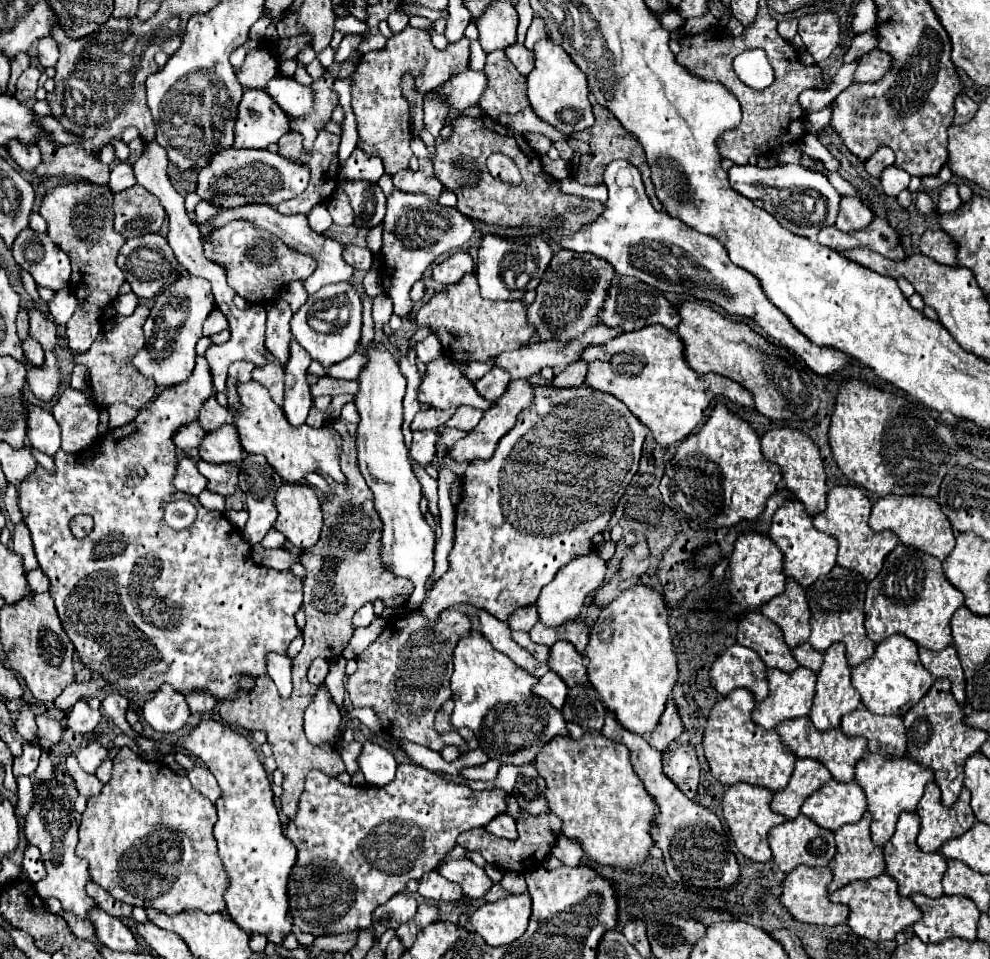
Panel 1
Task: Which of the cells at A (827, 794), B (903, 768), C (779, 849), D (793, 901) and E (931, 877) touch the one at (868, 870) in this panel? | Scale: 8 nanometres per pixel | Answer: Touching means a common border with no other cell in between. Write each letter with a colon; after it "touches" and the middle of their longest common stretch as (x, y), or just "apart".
A: touches (850, 823)
B: touches (870, 831)
C: touches (835, 849)
D: touches (830, 880)
E: touches (884, 860)

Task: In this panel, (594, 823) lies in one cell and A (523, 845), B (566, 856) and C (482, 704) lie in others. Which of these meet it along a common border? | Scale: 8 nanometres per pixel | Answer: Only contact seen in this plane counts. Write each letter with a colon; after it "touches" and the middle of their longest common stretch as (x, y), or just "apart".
A: touches (557, 817)
B: touches (578, 842)
C: touches (546, 743)

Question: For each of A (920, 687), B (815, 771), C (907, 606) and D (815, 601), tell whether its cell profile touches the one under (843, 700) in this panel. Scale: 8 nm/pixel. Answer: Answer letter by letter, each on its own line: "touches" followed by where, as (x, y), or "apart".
A: touches (854, 686)
B: apart
C: apart
D: touches (844, 650)

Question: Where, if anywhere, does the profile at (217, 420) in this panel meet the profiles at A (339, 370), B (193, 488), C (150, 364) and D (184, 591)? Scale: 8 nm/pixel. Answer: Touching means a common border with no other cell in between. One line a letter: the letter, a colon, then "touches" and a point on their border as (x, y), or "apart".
A: apart
B: apart
C: apart
D: touches (202, 405)

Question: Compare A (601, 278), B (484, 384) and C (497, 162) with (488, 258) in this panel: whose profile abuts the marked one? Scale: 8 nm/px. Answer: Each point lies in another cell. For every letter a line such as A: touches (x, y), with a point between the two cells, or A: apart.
A: touches (545, 271)
B: apart
C: apart

